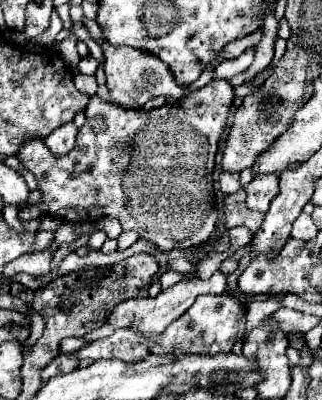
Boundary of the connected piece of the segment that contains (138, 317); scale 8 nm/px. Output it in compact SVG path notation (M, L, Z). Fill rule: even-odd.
M216 272L212 278L208 280L200 280L200 278L190 278L190 280L182 280L176 286L162 290L156 298L132 298L126 300L122 304L118 304L110 316L106 318L108 324L112 324L114 328L136 328L138 332L148 332L148 334L160 334L164 332L176 318L180 318L196 300L196 296L200 294L222 294L226 290L226 276L222 272Z

